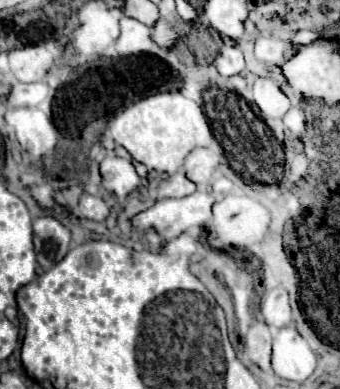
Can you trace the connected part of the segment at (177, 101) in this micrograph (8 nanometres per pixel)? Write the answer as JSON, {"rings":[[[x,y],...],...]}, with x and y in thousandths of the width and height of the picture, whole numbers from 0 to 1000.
{"rings":[[[521,234],[462,239],[391,265],[326,311],[321,332],[338,368],[362,373],[397,414],[421,419],[432,434],[456,434],[497,450],[538,429],[544,404],[574,378],[609,378],[626,357],[591,270],[538,249]]]}

